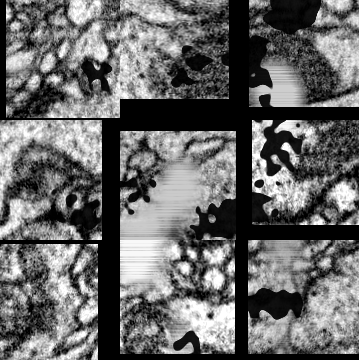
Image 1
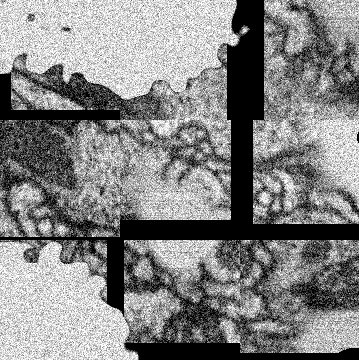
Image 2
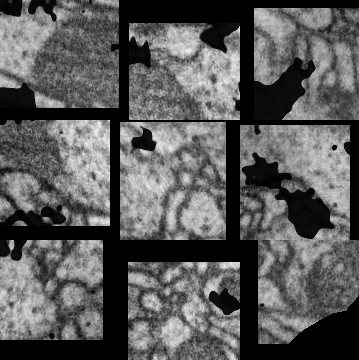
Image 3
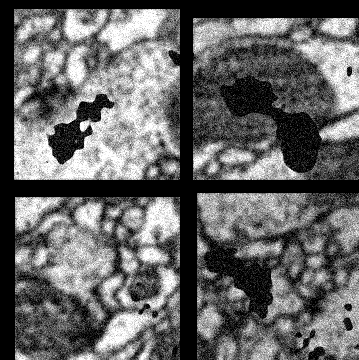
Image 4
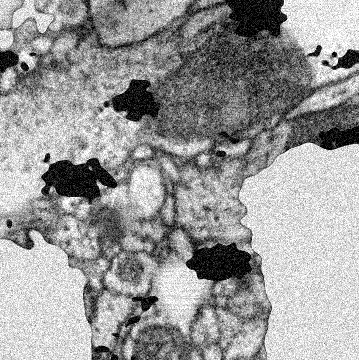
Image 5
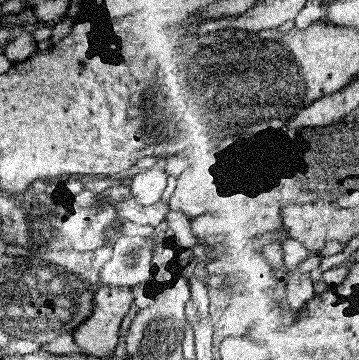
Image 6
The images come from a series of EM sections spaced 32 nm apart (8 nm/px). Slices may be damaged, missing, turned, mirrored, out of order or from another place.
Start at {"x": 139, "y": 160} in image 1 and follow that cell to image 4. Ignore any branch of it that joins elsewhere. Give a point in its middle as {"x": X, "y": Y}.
{"x": 169, "y": 168}

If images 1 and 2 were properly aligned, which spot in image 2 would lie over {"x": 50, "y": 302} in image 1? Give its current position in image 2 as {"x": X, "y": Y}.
{"x": 295, "y": 283}

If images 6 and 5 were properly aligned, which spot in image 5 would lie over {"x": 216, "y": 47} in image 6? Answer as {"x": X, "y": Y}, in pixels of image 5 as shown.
{"x": 222, "y": 34}

